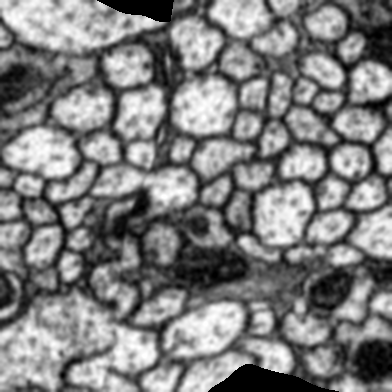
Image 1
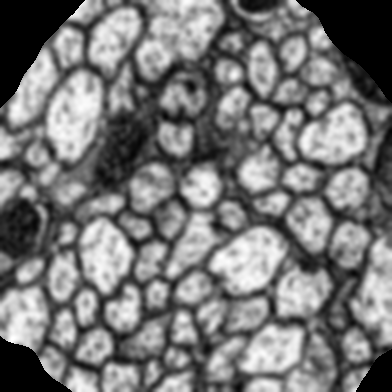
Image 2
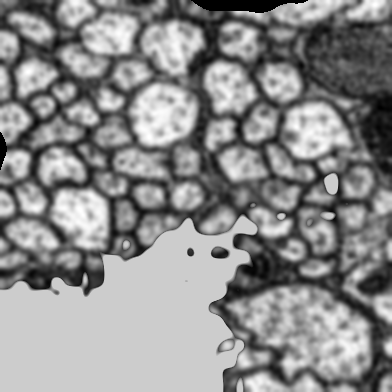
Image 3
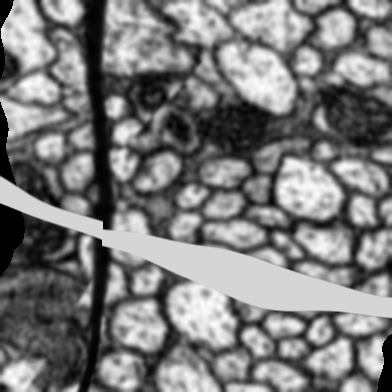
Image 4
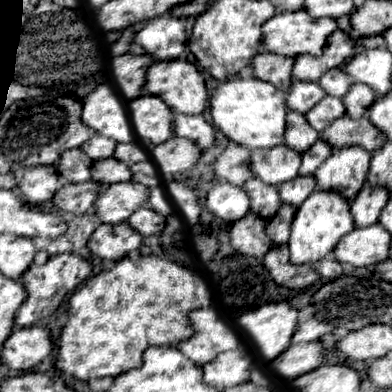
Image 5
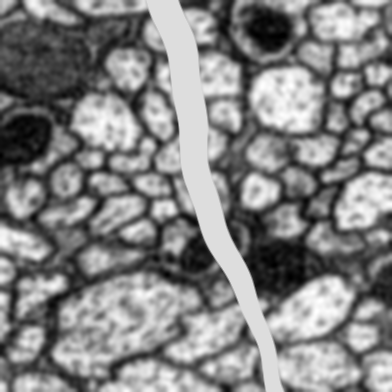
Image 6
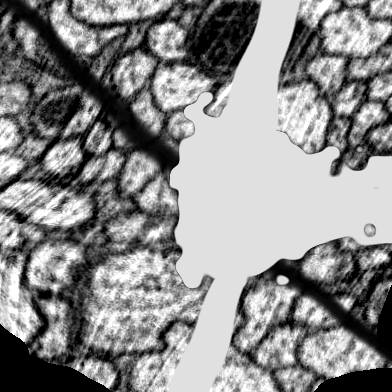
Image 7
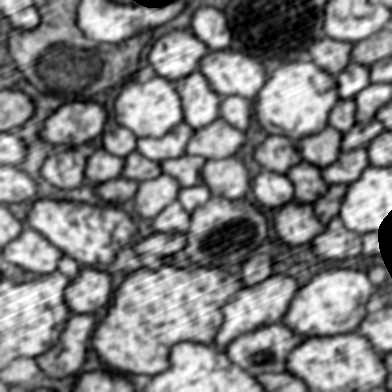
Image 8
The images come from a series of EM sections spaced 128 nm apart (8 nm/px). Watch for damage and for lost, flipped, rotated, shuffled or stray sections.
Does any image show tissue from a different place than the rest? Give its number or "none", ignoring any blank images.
none

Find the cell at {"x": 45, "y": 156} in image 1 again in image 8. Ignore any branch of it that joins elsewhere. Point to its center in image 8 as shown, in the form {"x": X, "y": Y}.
{"x": 151, "y": 109}

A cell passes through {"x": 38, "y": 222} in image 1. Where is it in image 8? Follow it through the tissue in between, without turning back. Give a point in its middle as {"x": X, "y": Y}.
{"x": 138, "y": 169}

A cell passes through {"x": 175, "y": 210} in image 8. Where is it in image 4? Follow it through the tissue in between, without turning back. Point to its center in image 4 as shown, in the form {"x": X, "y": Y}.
{"x": 115, "y": 106}

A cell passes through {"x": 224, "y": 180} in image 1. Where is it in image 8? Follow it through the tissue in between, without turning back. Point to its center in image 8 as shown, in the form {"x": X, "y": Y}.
{"x": 310, "y": 186}

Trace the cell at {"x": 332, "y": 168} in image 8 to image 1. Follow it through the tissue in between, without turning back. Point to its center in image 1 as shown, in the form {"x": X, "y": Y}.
{"x": 258, "y": 173}

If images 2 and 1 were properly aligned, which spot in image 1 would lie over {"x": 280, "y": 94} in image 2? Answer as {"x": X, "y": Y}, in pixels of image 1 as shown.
{"x": 61, "y": 212}

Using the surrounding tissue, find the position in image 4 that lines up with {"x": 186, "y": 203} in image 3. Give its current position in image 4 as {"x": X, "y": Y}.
{"x": 180, "y": 187}

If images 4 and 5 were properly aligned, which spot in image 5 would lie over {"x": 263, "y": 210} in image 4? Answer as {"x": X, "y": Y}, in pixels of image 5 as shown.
{"x": 279, "y": 199}

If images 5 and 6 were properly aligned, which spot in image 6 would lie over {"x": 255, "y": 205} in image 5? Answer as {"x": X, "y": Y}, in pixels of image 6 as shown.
{"x": 272, "y": 194}

